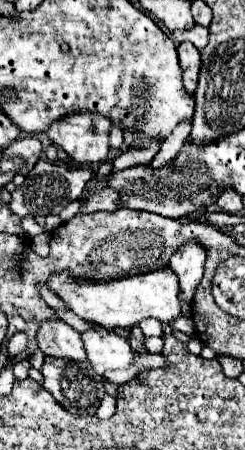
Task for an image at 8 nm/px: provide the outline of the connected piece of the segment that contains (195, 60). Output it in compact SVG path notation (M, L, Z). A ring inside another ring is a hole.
M191 42L179 44L177 54L179 54L181 70L183 70L183 86L185 86L185 90L189 90L189 94L193 94L195 88L197 88L197 76L199 76L199 68L201 68L201 54Z

